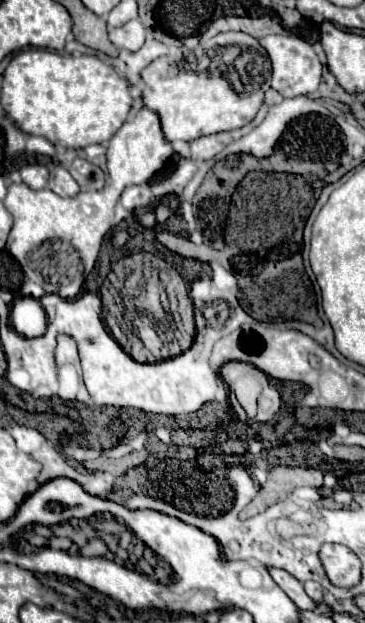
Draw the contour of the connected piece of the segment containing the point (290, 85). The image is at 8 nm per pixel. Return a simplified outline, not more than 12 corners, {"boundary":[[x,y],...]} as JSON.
{"boundary":[[282,24],[259,43],[283,97],[313,93],[321,63],[309,43]]}

